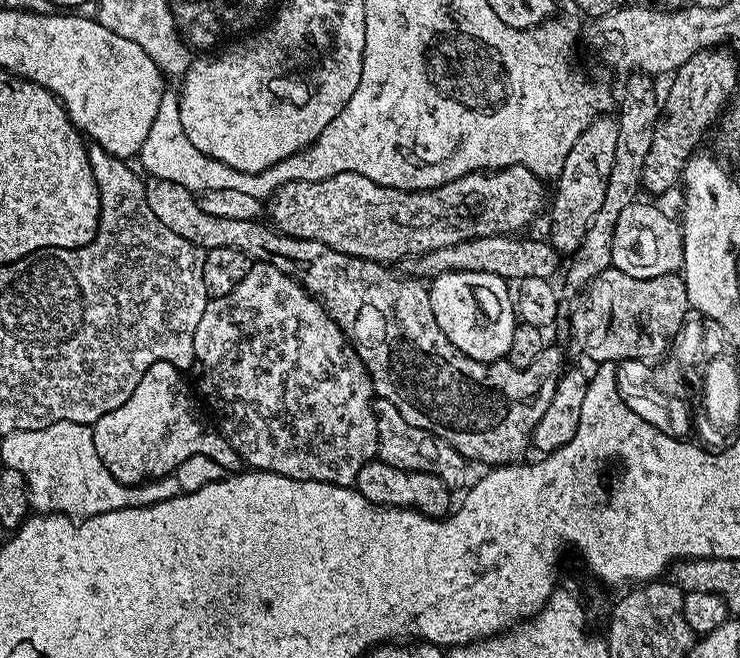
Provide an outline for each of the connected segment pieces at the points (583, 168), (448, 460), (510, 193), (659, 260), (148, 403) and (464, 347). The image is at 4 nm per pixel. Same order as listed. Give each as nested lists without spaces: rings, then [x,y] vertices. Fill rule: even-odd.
[[[601,114],[589,121],[586,130],[578,136],[578,141],[570,148],[562,170],[555,179],[554,200],[552,202],[551,199],[548,208],[548,215],[550,214],[548,238],[553,249],[561,255],[568,256],[576,252],[582,242],[582,234],[586,234],[586,226],[590,219],[601,209],[617,144],[618,126],[615,117]]]
[[[377,399],[374,407],[376,409],[376,425],[378,426],[378,446],[376,451],[379,459],[384,460],[392,466],[405,468],[411,472],[429,472],[435,476],[440,476],[442,482],[450,490],[464,490],[469,487],[468,468],[470,461],[461,452],[454,450],[450,442],[435,436],[430,430],[422,430],[418,426],[410,426],[406,418],[388,400]]]
[[[526,166],[467,172],[465,176],[447,180],[444,184],[423,192],[407,192],[390,186],[378,186],[378,182],[362,174],[343,172],[318,182],[286,182],[272,193],[272,205],[267,205],[266,212],[267,215],[272,215],[272,227],[287,236],[317,240],[342,254],[388,266],[404,260],[407,256],[421,256],[429,250],[442,250],[442,246],[454,246],[463,240],[519,233],[524,230],[520,228],[526,227],[540,211],[545,211],[544,184],[545,181],[526,170]]]
[[[637,202],[626,206],[622,214],[618,214],[618,226],[614,226],[614,242],[612,243],[612,267],[630,274],[630,278],[658,278],[679,273],[684,266],[684,234],[679,223],[676,224],[660,208],[652,204]]]
[[[154,362],[154,366],[150,366],[146,374],[142,374],[142,382],[134,386],[134,394],[130,394],[130,398],[126,398],[122,406],[102,414],[102,418],[91,425],[94,450],[98,450],[98,458],[102,458],[106,470],[110,470],[118,483],[142,484],[146,480],[159,480],[162,476],[173,475],[178,465],[194,454],[217,458],[229,455],[228,439],[200,417],[184,376],[185,373],[170,362]]]
[[[447,272],[431,280],[428,293],[430,310],[434,310],[442,334],[446,334],[462,354],[487,364],[507,357],[518,323],[509,281],[485,272]]]

